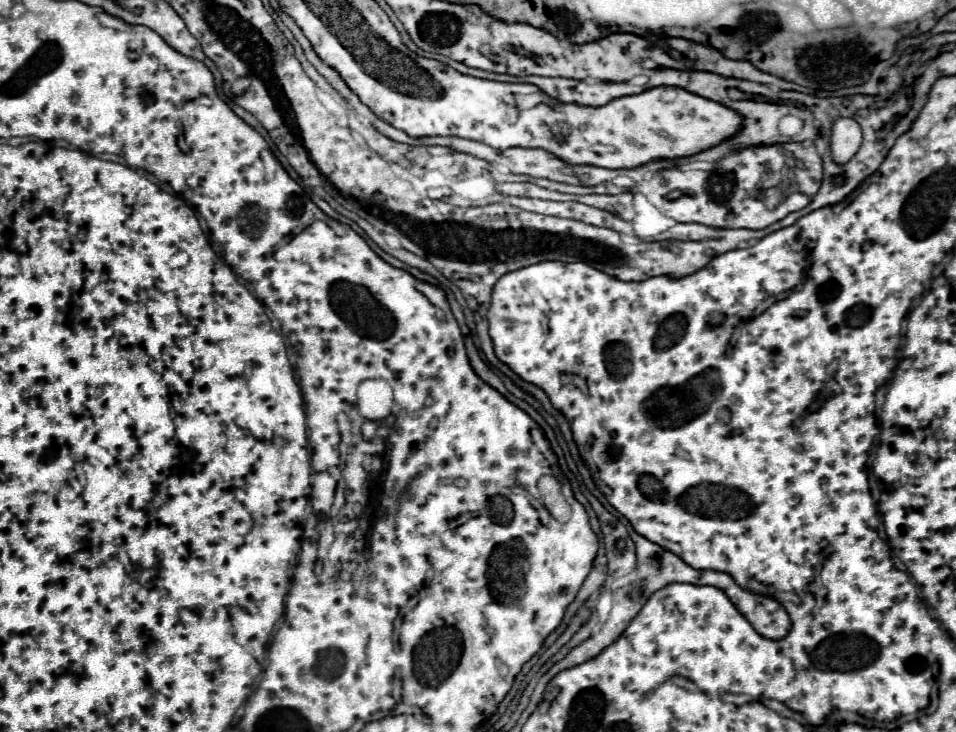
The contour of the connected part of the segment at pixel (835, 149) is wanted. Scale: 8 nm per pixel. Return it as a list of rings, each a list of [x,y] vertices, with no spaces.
[[[838,118],[832,128],[832,158],[846,164],[862,144],[862,130],[852,118]]]

